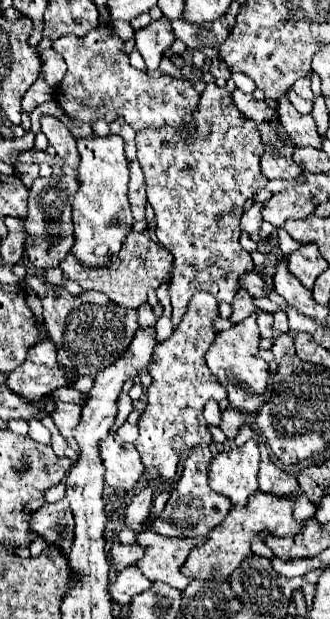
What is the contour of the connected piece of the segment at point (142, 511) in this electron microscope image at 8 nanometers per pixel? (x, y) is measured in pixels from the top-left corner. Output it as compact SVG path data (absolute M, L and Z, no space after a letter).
M146 483L146 487L142 491L138 491L136 497L132 497L130 505L126 507L124 511L124 517L126 517L126 525L134 531L140 531L142 523L148 519L148 511L150 511L150 505L152 505L152 499L154 499L154 487L152 483Z

